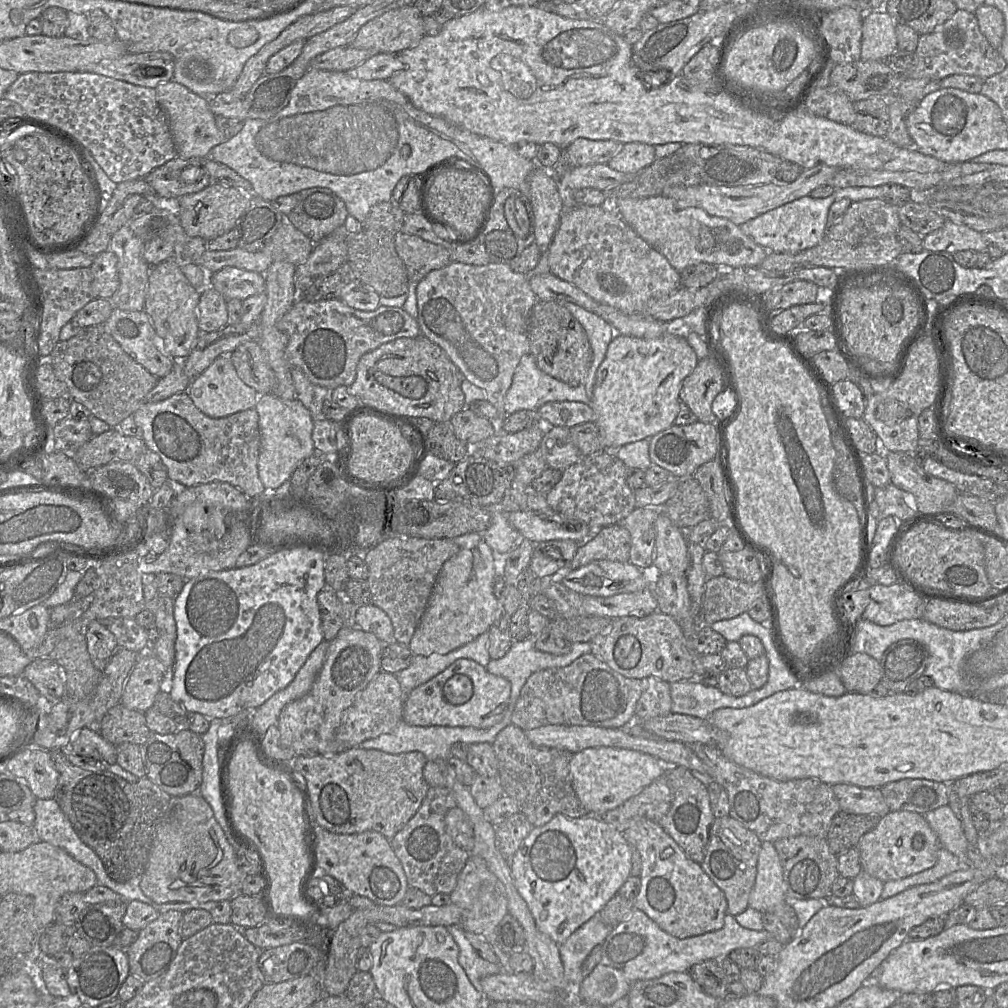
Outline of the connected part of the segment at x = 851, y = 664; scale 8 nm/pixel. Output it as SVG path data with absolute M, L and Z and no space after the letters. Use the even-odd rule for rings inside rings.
M851 653L841 663L838 673L851 693L870 694L881 681L880 662L866 653Z

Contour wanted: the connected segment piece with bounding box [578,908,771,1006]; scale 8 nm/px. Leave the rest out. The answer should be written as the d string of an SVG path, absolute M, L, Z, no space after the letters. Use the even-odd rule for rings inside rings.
M634 908L630 917L613 927L601 944L602 958L582 981L579 999L590 1005L609 1006L627 996L637 981L659 978L671 972L688 972L695 964L721 960L736 949L756 948L770 938L765 930L742 927L734 916L727 913L721 929L681 939L667 933L643 911Z

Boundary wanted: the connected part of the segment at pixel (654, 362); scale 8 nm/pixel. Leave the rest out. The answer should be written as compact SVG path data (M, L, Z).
M621 334L610 342L605 359L596 374L590 405L596 413L600 431L600 444L604 451L615 451L628 443L651 438L674 425L679 412L680 389L684 379L698 364L698 357L684 336L663 335L659 338L644 339Z

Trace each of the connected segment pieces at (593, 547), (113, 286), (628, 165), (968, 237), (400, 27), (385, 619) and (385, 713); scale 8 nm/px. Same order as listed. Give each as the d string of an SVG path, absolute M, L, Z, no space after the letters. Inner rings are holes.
M621 524L600 528L580 543L568 569L575 570L599 560L628 562L630 546L630 534Z
M110 250L100 253L94 258L90 270L93 275L94 299L111 300L120 286L116 255Z
M630 142L623 145L621 151L608 162L608 165L623 173L636 174L652 164L655 159L655 147L653 145Z
M945 220L943 226L923 237L923 249L932 252L986 251L988 243L982 234L965 225Z
M414 5L390 10L361 27L351 46L376 53L400 53L426 35L424 16Z
M371 603L355 608L354 624L361 630L375 635L384 645L394 642L390 618L382 609Z
M380 671L367 687L359 692L352 705L346 709L336 739L343 749L358 747L362 742L392 732L402 721L405 693L395 674Z

